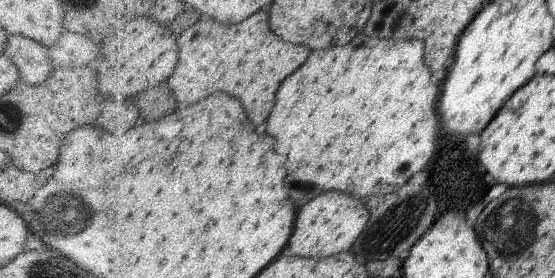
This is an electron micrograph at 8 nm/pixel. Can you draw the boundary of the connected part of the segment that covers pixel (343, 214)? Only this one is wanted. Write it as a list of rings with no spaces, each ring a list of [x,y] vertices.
[[[341,190],[318,195],[317,199],[299,210],[287,252],[301,257],[325,259],[353,249],[369,221],[369,211],[363,202],[361,198]]]

